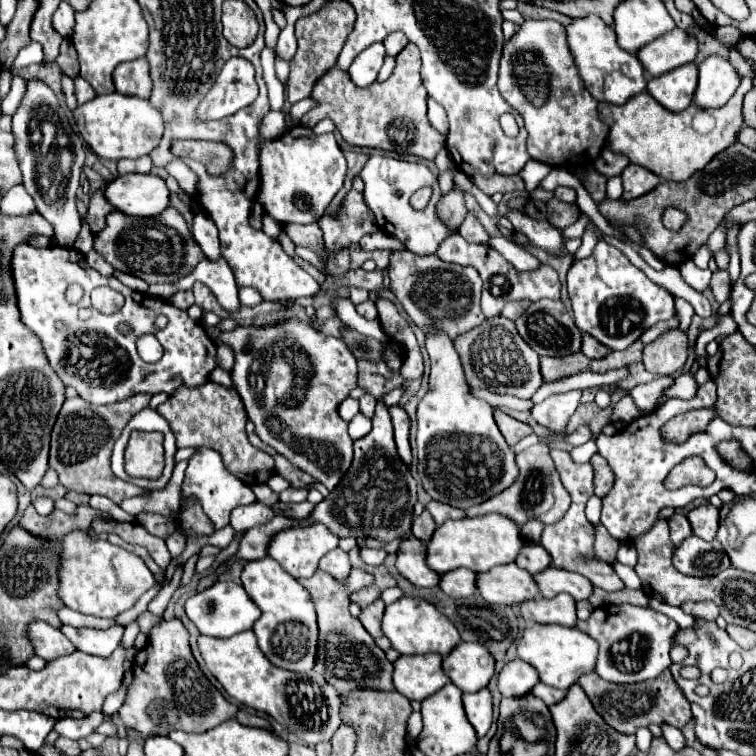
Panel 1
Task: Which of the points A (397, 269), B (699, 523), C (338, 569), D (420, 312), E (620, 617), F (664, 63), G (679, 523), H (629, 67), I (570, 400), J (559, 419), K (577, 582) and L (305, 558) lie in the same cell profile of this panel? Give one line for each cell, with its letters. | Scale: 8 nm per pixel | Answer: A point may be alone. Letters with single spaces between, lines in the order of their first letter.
A D
B
C
E
F
G
H
I J
K
L

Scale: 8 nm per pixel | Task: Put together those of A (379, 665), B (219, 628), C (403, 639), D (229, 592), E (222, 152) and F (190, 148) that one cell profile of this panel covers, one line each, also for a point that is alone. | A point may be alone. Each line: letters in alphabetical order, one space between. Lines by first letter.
A
B D
C
E F

